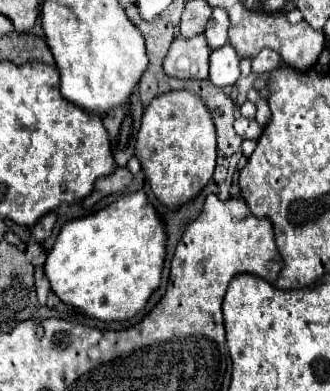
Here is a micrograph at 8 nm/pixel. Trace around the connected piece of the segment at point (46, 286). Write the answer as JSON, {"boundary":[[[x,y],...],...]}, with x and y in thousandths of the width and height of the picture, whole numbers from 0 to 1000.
{"boundary":[[[115,683],[109,698],[103,698],[103,734],[109,734],[115,775],[121,775],[121,780],[139,780],[139,760],[145,760],[145,749],[152,749],[152,724],[145,724],[145,714],[133,708],[127,683]]]}

